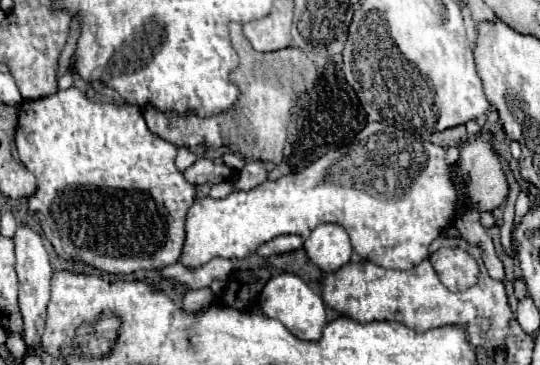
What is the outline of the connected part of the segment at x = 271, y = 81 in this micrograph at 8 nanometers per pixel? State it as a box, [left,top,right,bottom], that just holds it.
[142,24,320,164]

